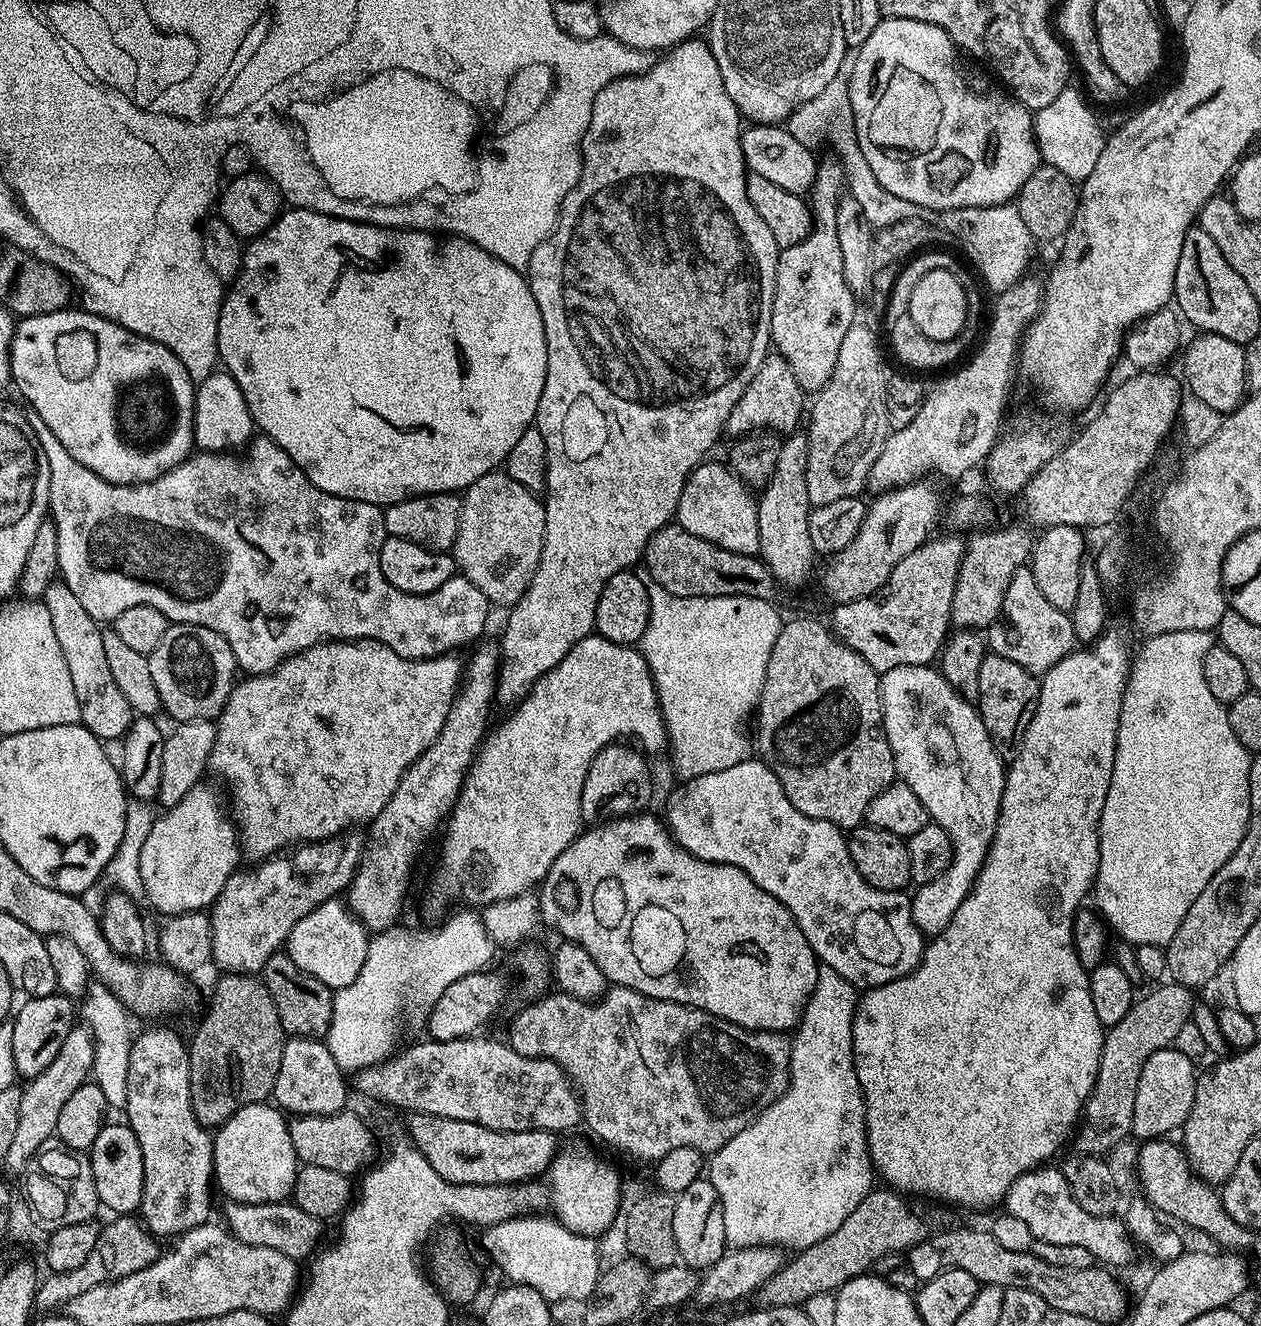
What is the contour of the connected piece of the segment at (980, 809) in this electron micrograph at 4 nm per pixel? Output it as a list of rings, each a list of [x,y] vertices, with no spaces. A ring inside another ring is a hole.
[[[919,664],[894,666],[894,670],[886,670],[880,677],[880,697],[884,729],[890,750],[894,754],[897,777],[906,786],[910,786],[914,794],[918,794],[922,806],[926,806],[929,821],[942,826],[942,830],[950,834],[952,843],[952,864],[946,866],[946,870],[938,878],[919,885],[915,889],[916,893],[913,891],[910,896],[914,926],[918,926],[925,937],[931,938],[942,934],[942,930],[950,926],[954,910],[962,906],[982,870],[984,859],[992,845],[994,830],[998,826],[1006,764],[996,753],[996,747],[982,722],[977,705],[973,701],[962,699],[935,667]]]

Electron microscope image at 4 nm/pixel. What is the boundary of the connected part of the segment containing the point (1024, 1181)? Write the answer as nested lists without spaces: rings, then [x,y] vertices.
[[[1041,1166],[1017,1178],[1006,1197],[1006,1212],[1026,1222],[1036,1240],[1055,1242],[1058,1246],[1086,1246],[1101,1265],[1128,1264],[1132,1260],[1134,1245],[1123,1219],[1086,1211],[1072,1195],[1072,1188],[1059,1167]]]

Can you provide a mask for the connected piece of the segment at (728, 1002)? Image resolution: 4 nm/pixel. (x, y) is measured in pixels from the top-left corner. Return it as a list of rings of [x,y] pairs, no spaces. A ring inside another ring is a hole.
[[[637,814],[622,816],[615,820],[597,823],[589,830],[581,831],[575,842],[566,846],[562,854],[550,866],[546,878],[538,888],[539,913],[543,923],[553,928],[565,941],[582,946],[594,962],[598,962],[598,970],[602,970],[604,977],[613,985],[629,988],[649,996],[655,1000],[669,1000],[675,1004],[686,1004],[689,1008],[701,1008],[711,1016],[719,1012],[744,1012],[744,1028],[751,1032],[782,1032],[791,1033],[799,1025],[800,1015],[808,1004],[810,994],[818,982],[821,965],[816,959],[810,942],[806,942],[806,934],[798,926],[798,922],[762,886],[754,883],[747,874],[733,864],[715,864],[694,858],[685,848],[681,848],[673,840],[668,825],[659,815]]]

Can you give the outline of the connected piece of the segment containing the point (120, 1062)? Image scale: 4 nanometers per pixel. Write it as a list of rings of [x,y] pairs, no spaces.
[[[91,981],[80,1002],[80,1016],[95,1038],[95,1054],[92,1063],[91,1077],[93,1083],[99,1086],[108,1106],[121,1109],[126,1102],[126,1082],[128,1081],[128,1049],[130,1035],[128,1036],[128,1020],[130,1014],[124,1004],[119,1002],[117,996],[100,981]]]

